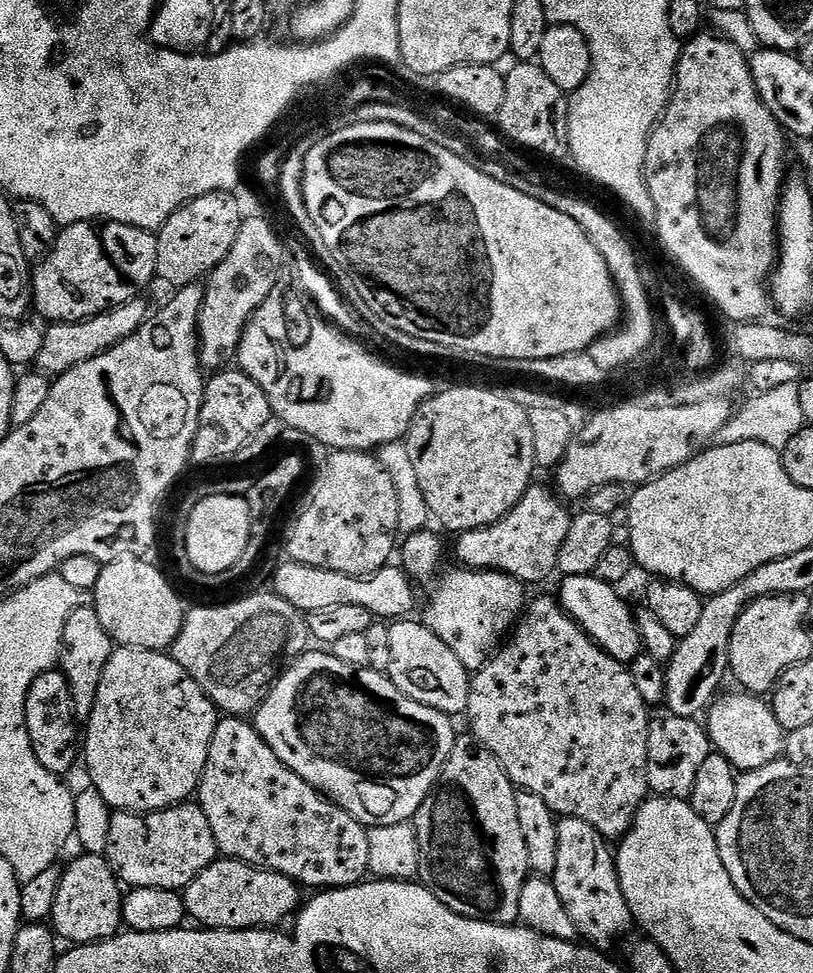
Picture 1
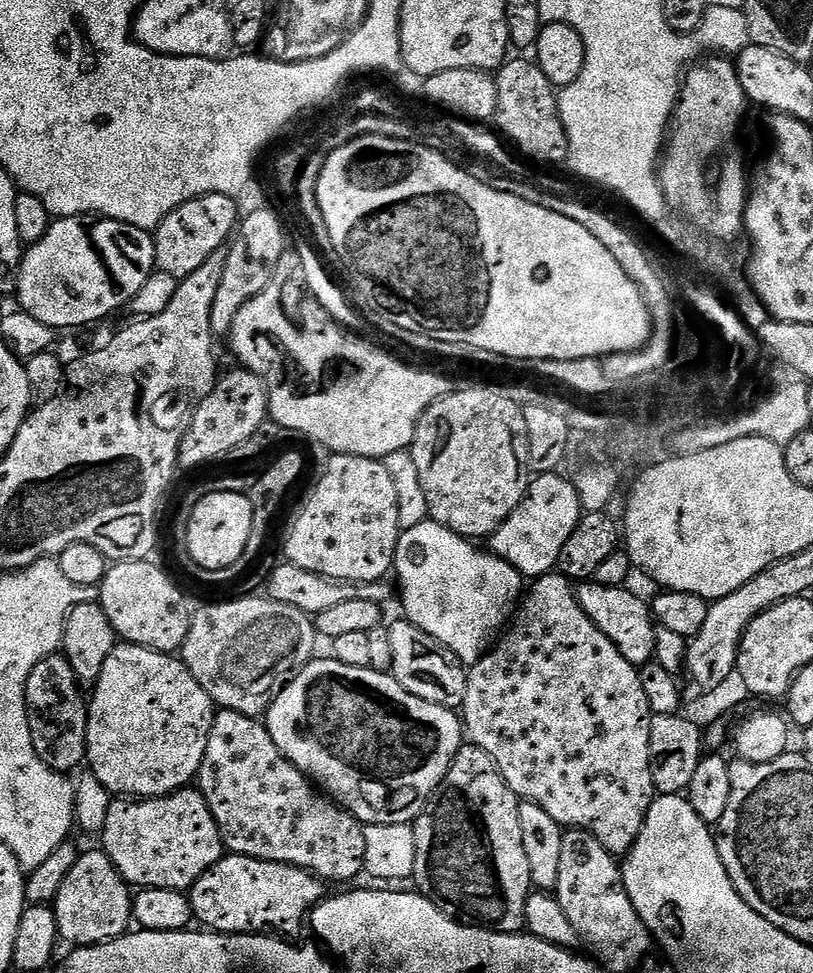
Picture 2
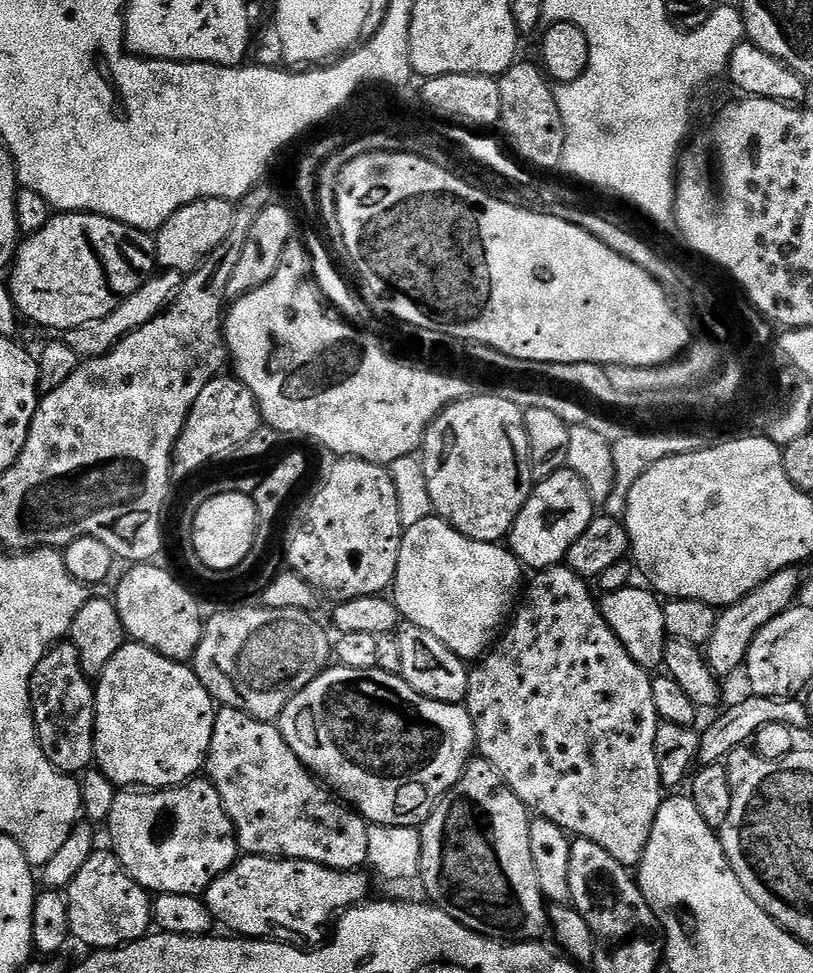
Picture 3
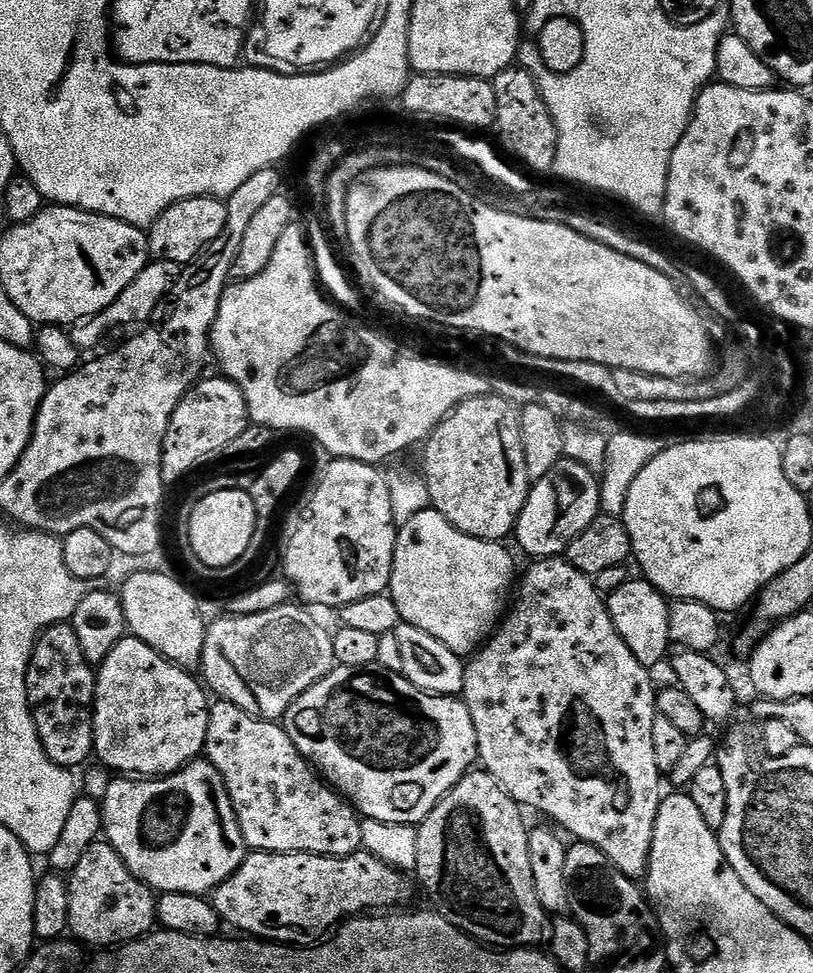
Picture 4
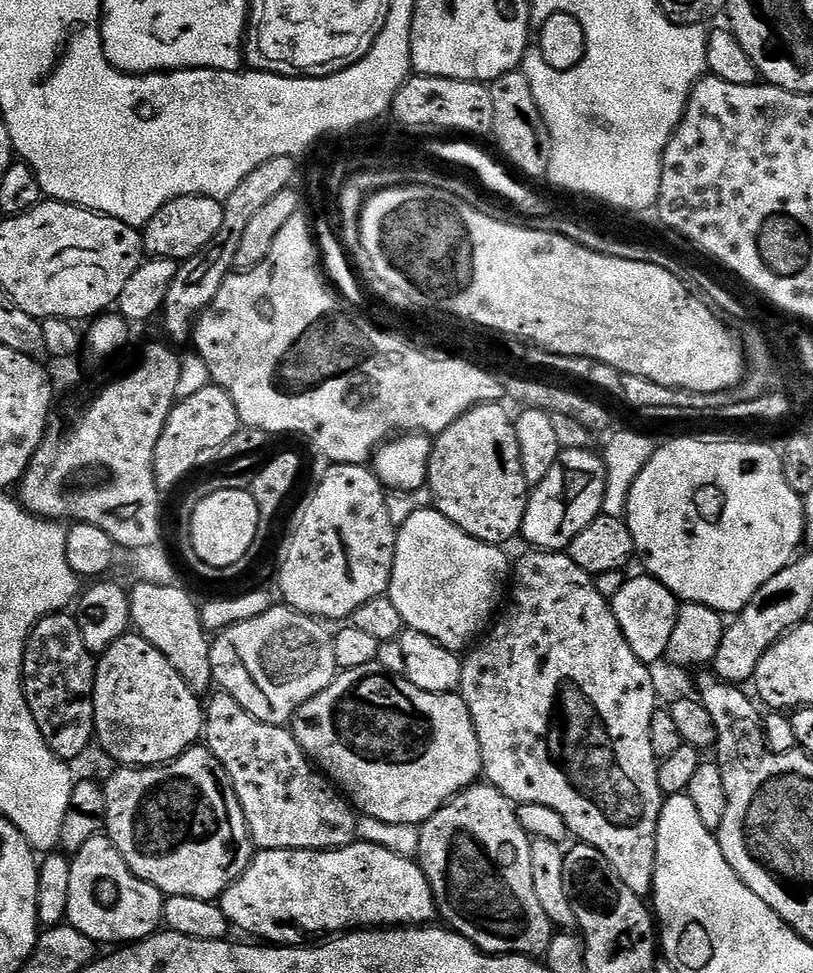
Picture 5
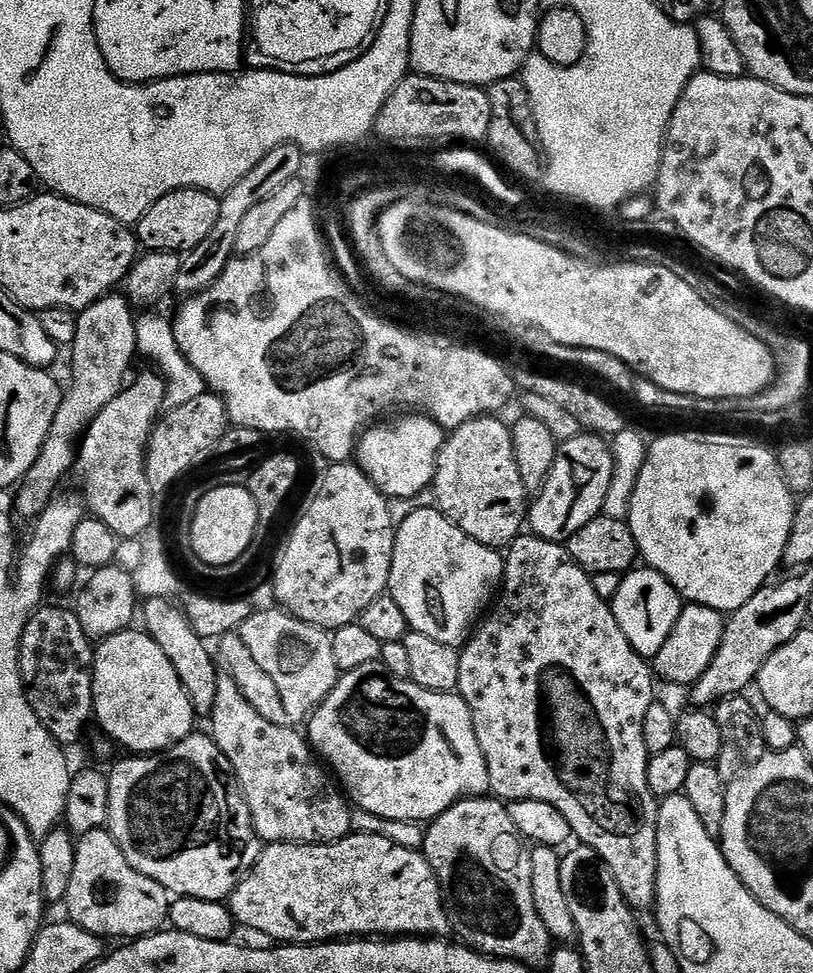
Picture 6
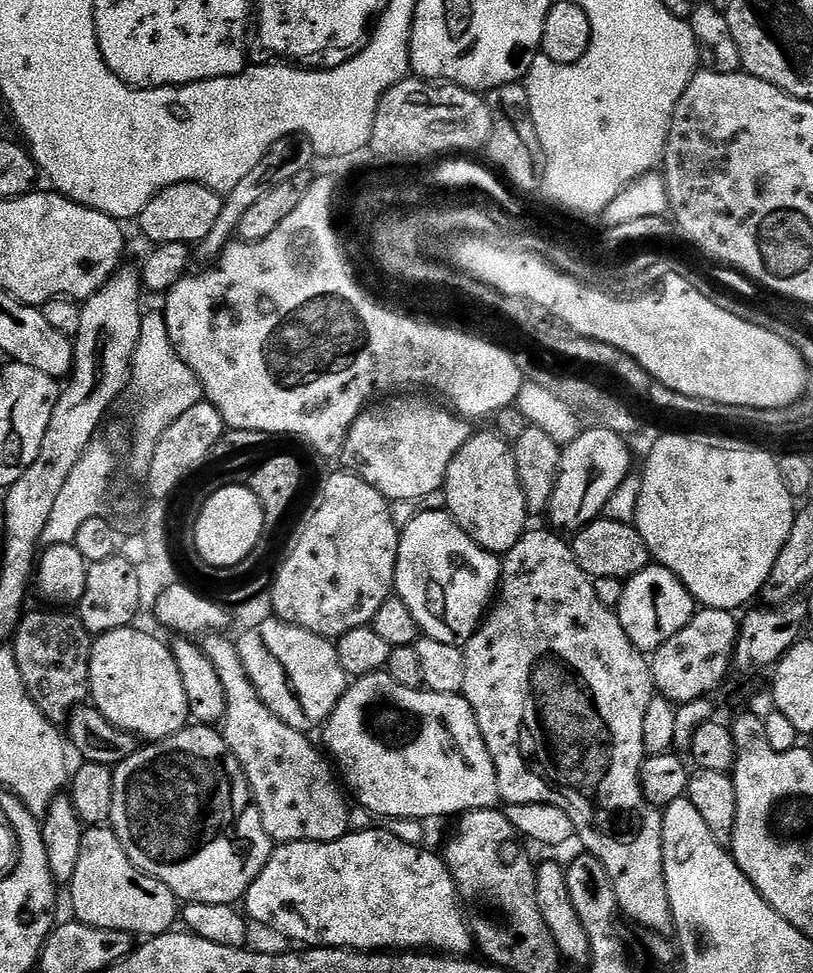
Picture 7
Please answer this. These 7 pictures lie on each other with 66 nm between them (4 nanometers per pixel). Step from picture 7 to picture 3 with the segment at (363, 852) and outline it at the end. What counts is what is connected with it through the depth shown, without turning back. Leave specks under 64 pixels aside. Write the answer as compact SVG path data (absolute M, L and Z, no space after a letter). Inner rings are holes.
M241 855L231 868L227 868L225 872L217 879L213 880L202 893L202 899L205 907L208 908L212 915L213 921L217 925L225 924L229 928L229 933L235 934L240 938L287 938L292 942L300 942L303 936L308 936L312 932L312 928L320 928L327 922L330 916L335 917L337 914L349 909L355 908L357 904L365 903L369 899L368 896L368 880L364 877L365 873L360 870L352 872L339 872L333 868L322 866L318 862L306 862L305 860L273 860L270 856L250 856Z

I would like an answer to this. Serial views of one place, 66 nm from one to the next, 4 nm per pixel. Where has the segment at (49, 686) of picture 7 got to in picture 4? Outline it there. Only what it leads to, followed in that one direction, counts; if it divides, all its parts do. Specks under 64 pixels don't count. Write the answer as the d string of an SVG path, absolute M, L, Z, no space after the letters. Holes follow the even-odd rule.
M71 623L50 626L36 639L26 674L28 704L50 762L69 770L87 765L94 756L92 709L96 706L96 674Z

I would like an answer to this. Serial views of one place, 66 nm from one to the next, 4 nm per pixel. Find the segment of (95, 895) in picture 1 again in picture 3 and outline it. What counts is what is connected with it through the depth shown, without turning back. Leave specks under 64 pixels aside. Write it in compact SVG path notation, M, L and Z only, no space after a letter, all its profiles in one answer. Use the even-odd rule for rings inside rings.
M93 851L92 857L74 874L66 889L68 931L71 939L81 940L88 950L107 950L131 944L150 932L152 900L149 893L120 864L111 851Z

